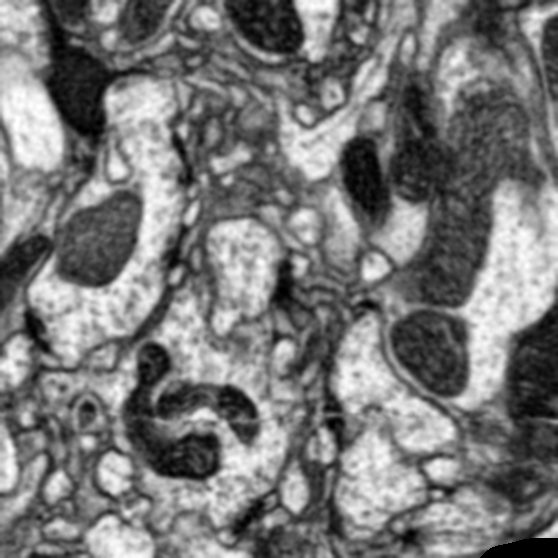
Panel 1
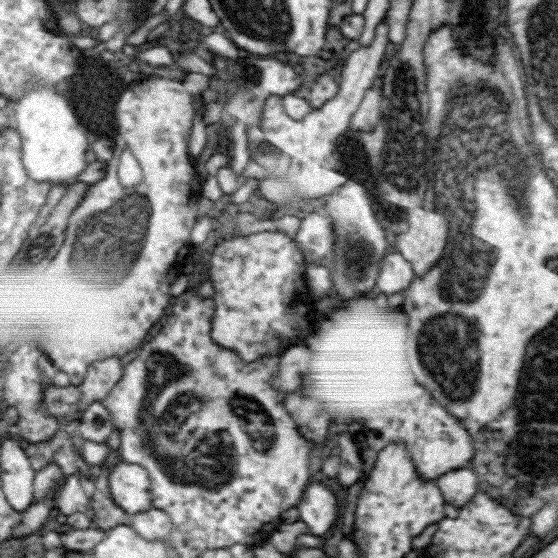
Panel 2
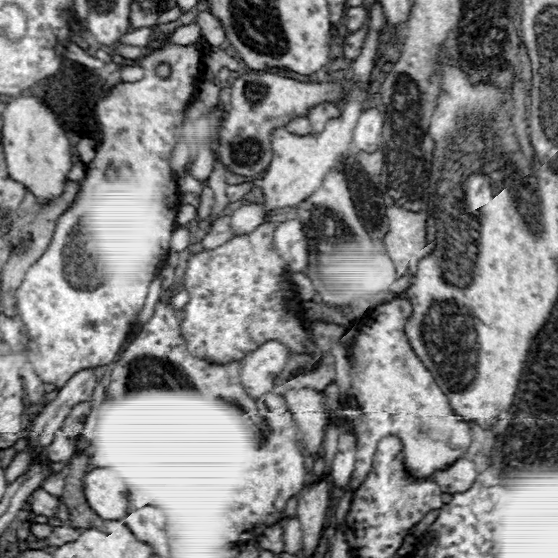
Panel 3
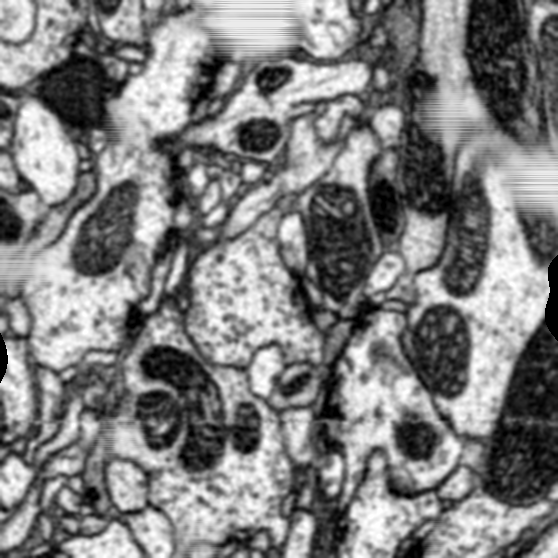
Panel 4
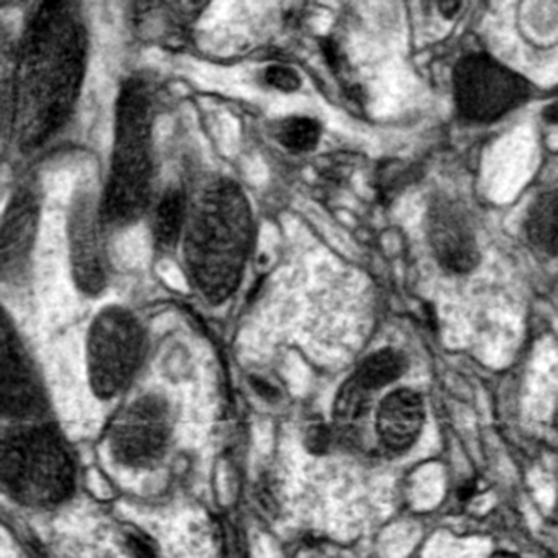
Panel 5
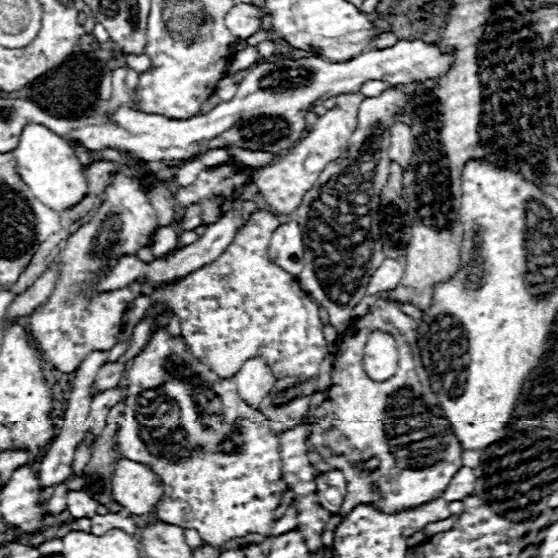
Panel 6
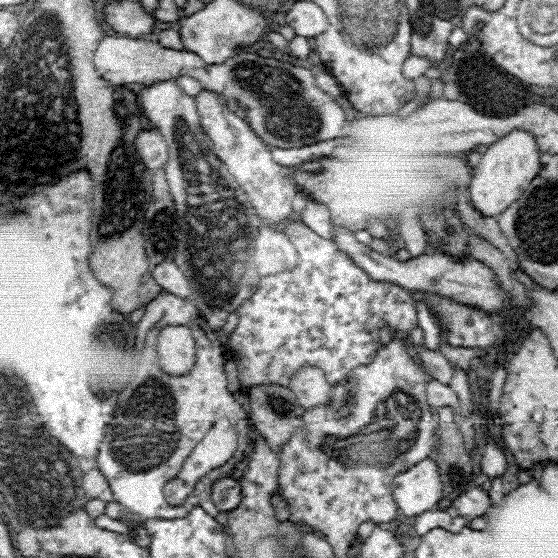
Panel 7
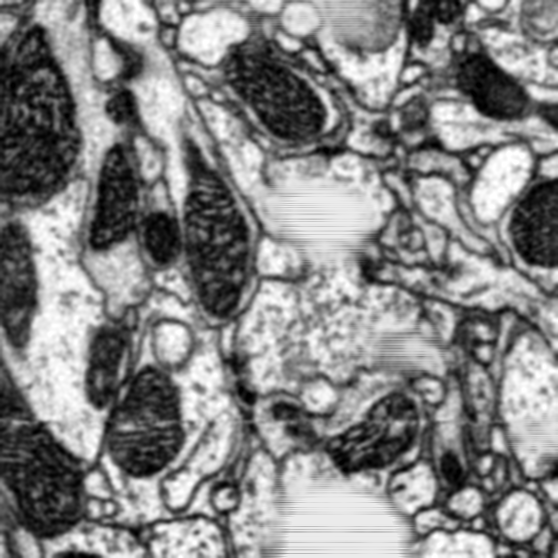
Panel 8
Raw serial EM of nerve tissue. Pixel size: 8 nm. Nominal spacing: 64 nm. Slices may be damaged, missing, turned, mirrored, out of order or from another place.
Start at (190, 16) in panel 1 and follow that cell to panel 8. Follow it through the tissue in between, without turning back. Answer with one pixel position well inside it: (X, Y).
(299, 19)

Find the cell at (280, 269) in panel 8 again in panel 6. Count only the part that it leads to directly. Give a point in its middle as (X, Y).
(286, 248)

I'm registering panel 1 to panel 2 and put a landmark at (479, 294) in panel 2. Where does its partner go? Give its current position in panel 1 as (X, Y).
(466, 296)

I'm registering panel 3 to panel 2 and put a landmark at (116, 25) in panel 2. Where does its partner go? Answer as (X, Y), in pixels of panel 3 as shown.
(122, 38)

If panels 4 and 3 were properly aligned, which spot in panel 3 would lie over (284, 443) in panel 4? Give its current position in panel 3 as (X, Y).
(293, 437)

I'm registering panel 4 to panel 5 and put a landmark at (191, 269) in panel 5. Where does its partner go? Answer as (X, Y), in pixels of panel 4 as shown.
(366, 269)

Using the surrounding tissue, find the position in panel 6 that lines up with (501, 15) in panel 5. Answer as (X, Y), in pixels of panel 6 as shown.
(56, 15)

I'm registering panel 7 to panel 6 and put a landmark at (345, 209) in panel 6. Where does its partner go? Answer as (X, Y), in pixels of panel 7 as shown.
(212, 209)

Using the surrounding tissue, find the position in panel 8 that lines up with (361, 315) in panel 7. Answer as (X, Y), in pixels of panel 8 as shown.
(361, 315)

